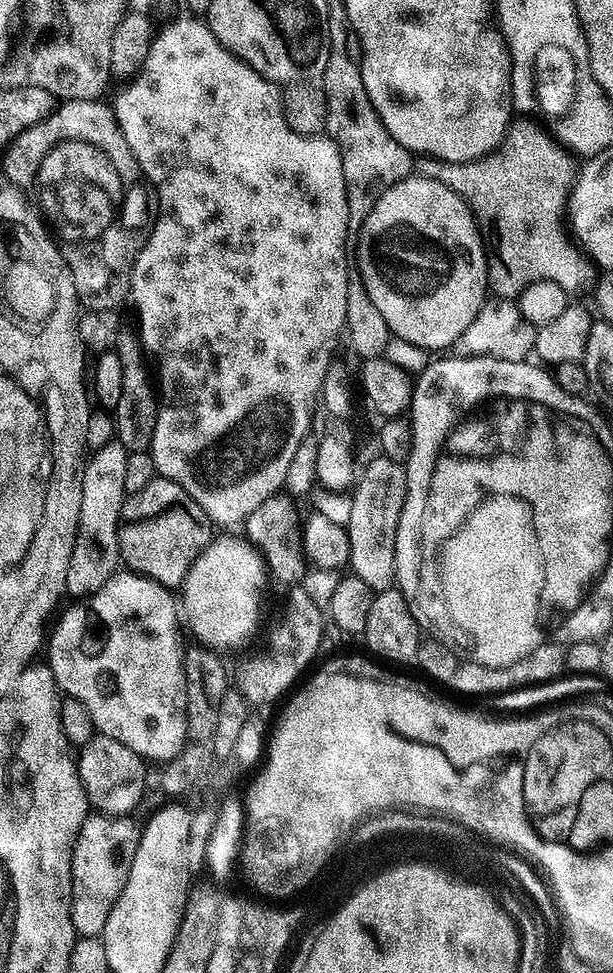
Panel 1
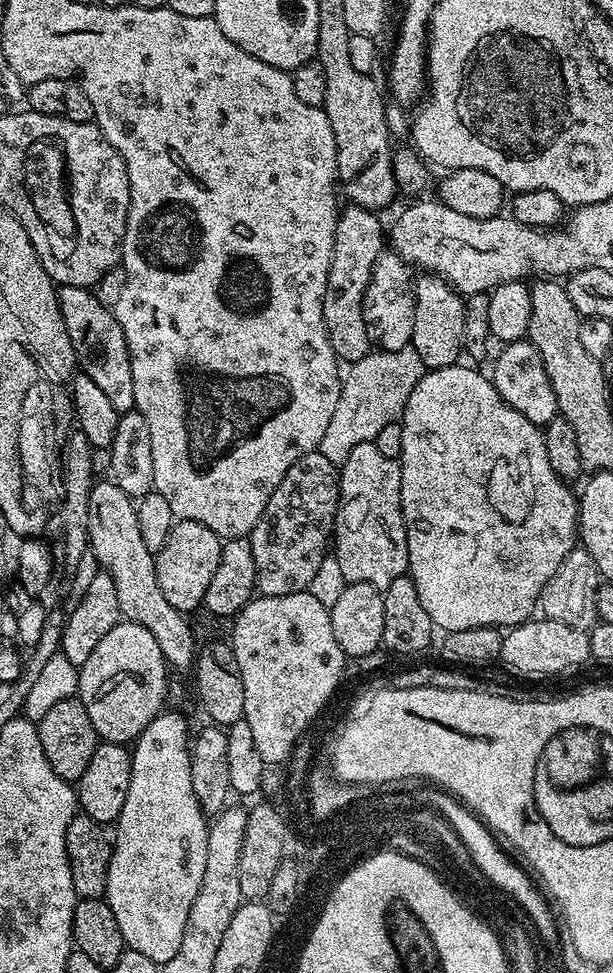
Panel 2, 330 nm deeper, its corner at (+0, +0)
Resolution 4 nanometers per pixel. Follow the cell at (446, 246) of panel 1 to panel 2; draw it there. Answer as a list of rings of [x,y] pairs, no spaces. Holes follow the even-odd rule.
[[[431,274],[417,275],[414,291],[416,309],[413,310],[411,347],[418,350],[418,358],[422,358],[425,369],[445,368],[457,363],[462,356],[465,301],[451,284]]]

